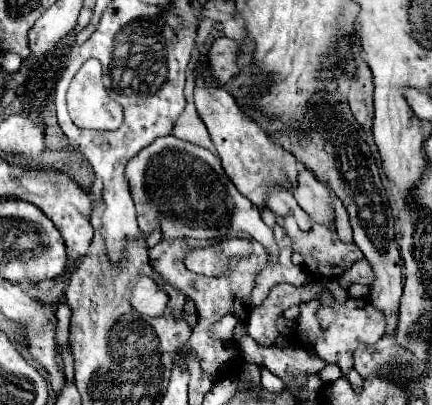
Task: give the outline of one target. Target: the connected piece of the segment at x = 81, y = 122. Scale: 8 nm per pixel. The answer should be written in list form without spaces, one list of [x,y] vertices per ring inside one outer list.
[[[87,60],[77,76],[71,82],[71,88],[67,92],[67,106],[73,122],[79,128],[91,128],[91,130],[117,130],[123,122],[123,108],[119,102],[115,102],[102,81],[102,66],[98,60]]]

